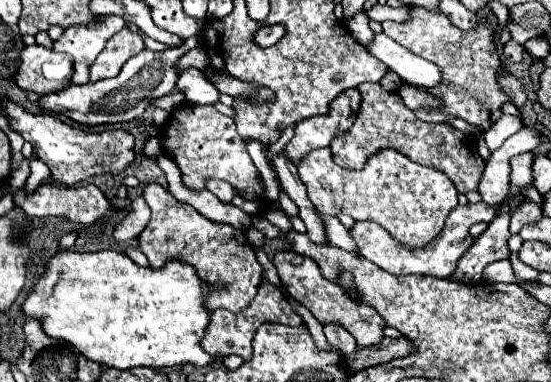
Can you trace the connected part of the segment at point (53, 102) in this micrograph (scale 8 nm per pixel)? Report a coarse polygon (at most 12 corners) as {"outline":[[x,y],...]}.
{"outline":[[189,49],[141,51],[113,79],[39,107],[79,125],[127,123],[175,89]]}

